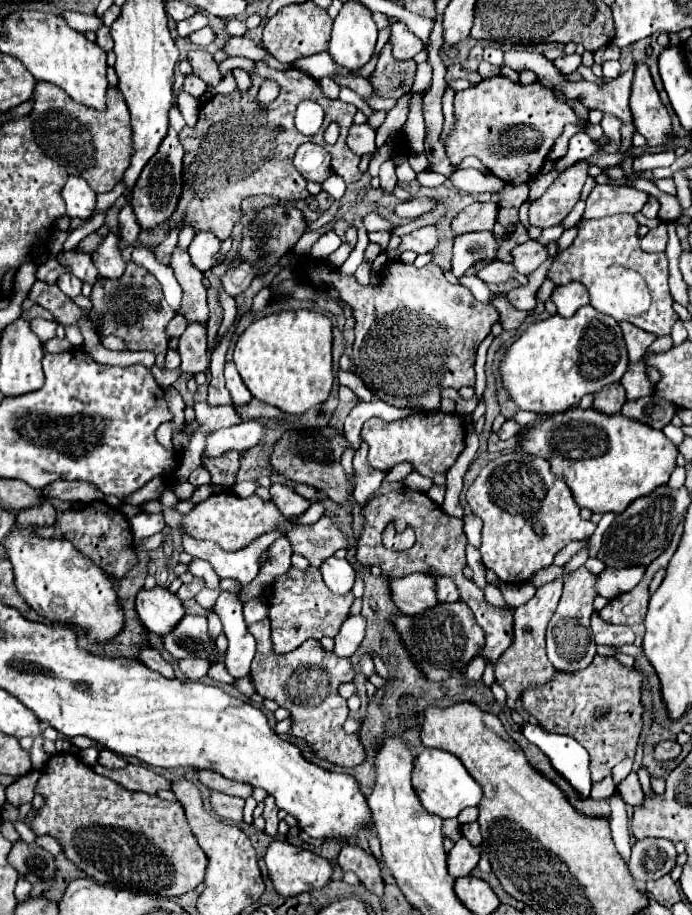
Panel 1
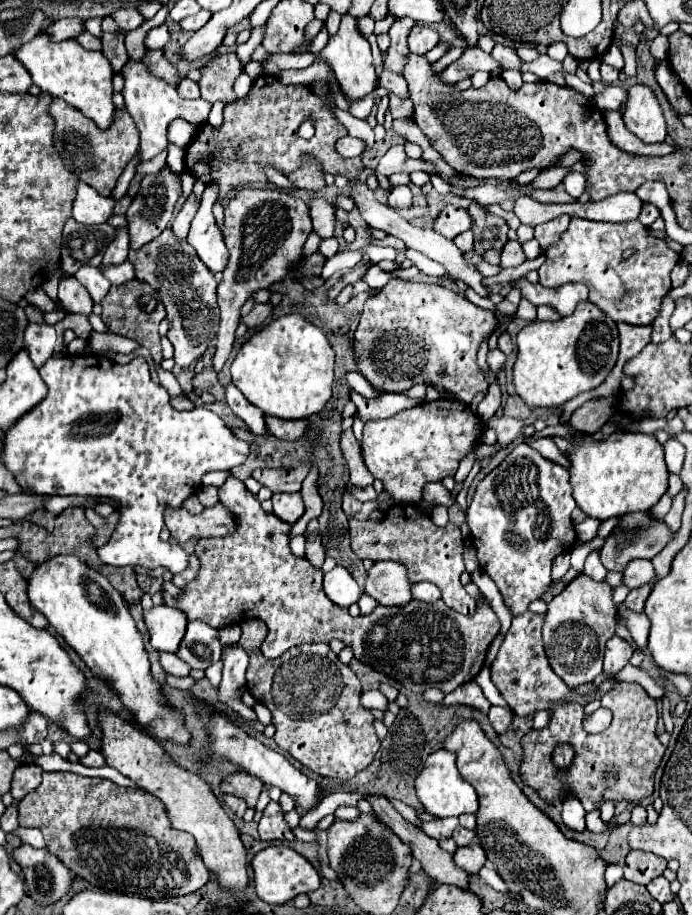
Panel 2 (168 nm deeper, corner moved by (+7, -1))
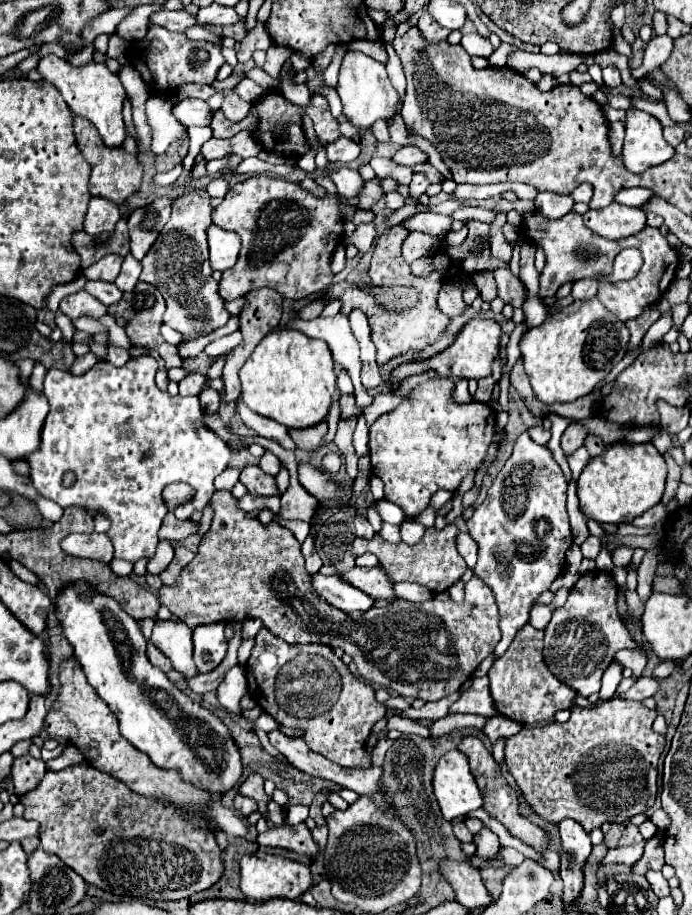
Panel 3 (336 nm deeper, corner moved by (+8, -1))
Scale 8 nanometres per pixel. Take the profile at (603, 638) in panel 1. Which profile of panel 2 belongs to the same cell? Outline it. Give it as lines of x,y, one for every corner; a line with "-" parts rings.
612,635
606,641
606,649
604,649
604,671
610,675
616,675
630,661
632,651
634,649
626,639

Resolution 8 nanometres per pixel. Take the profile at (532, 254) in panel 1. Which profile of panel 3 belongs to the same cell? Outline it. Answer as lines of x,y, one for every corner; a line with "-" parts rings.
498,213
490,225
489,243
491,243
491,255
503,261
511,261
511,245
502,233
502,226
506,224
506,213

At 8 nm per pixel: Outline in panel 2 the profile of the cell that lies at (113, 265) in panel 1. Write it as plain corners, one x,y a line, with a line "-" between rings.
124,261
120,265
108,265
102,269
102,275
112,283
112,285
122,285
126,281
132,281
134,279
134,269
132,269
132,263

